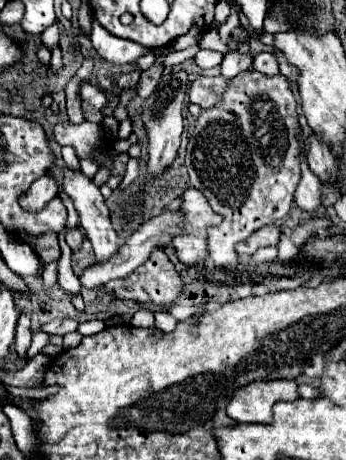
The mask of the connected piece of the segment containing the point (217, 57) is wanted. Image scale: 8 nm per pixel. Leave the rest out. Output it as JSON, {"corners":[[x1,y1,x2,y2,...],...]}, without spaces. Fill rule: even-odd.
{"corners":[[201,49,193,59,195,59,195,63,199,65,201,69,211,69,211,67,215,67,215,65,221,63,223,55,217,53,217,51]]}

